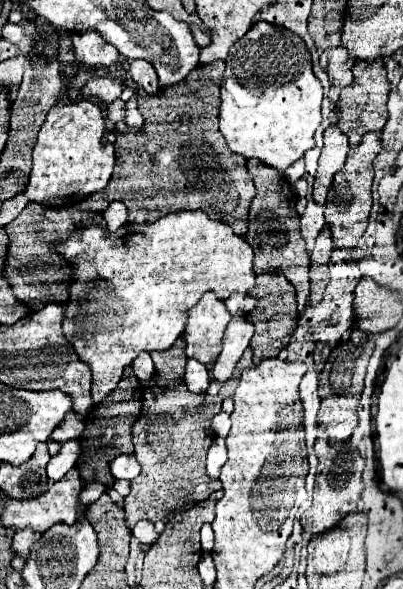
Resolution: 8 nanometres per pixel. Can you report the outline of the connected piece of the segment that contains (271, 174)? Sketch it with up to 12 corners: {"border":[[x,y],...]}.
{"border":[[259,159],[245,241],[255,271],[281,271],[309,297],[295,193]]}

